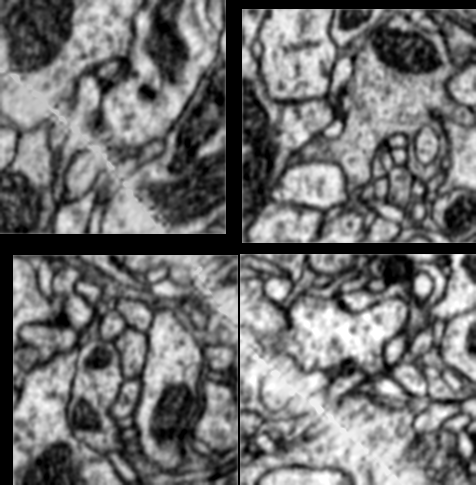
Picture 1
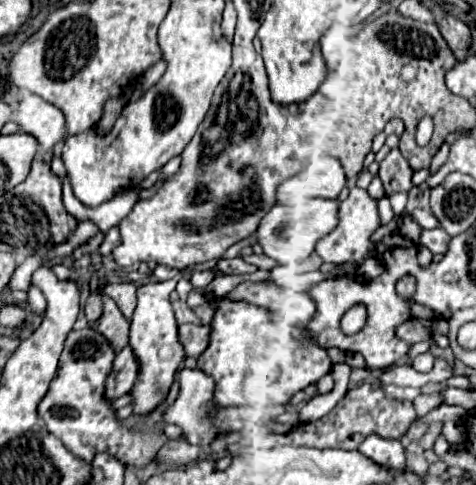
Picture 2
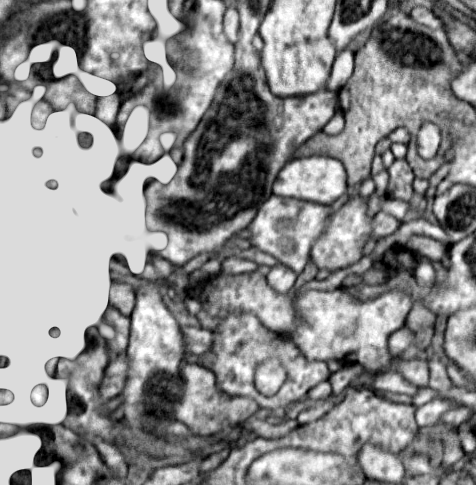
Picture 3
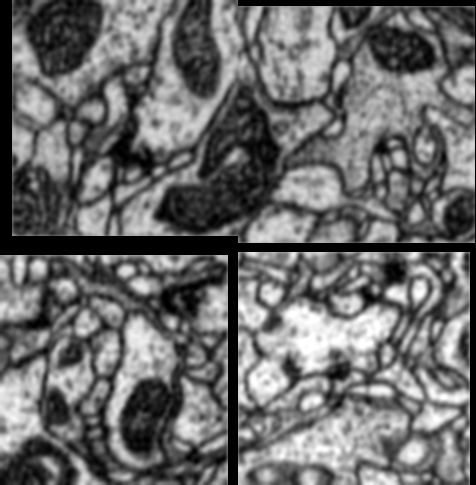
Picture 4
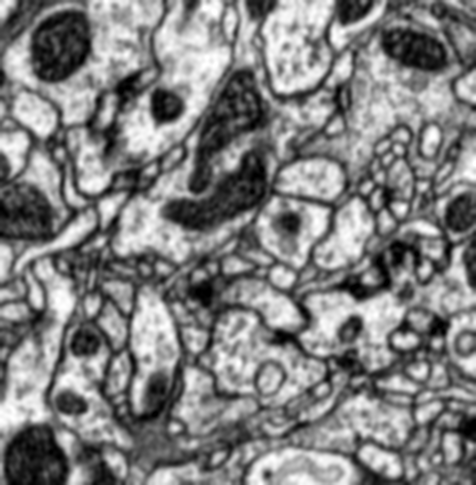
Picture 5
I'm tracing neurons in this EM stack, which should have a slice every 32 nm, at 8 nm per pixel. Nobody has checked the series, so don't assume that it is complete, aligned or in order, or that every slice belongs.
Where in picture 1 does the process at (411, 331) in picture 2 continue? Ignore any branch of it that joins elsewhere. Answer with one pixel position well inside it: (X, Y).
(397, 348)

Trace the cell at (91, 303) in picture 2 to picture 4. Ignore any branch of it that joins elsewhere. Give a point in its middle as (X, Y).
(87, 324)

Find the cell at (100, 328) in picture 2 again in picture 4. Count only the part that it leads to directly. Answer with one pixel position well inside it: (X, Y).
(108, 345)

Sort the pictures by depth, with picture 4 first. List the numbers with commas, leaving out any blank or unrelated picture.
4, 1, 3, 5, 2

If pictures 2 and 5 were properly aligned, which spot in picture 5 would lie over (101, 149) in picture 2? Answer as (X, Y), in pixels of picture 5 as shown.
(102, 140)

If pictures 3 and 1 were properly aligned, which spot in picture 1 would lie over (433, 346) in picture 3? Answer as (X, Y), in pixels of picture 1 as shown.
(431, 353)

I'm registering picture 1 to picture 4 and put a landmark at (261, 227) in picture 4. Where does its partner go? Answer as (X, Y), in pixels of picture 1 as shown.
(262, 226)

